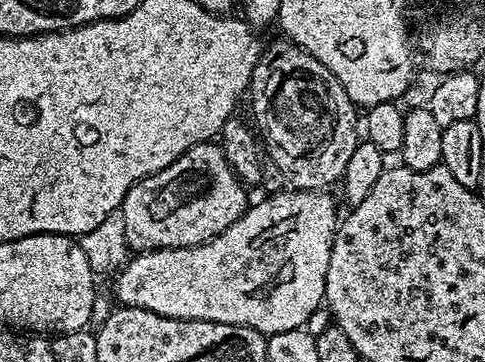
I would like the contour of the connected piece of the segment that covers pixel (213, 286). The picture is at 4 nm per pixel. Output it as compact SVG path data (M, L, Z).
M287 188L279 194L269 194L261 197L261 202L249 205L244 215L230 228L226 228L217 238L209 242L203 242L201 246L187 246L186 248L174 248L173 250L146 250L137 253L129 261L128 265L115 275L116 294L114 298L120 306L133 306L134 308L146 308L150 312L158 312L167 318L181 318L182 320L210 320L218 324L234 324L254 328L259 334L265 336L278 332L290 332L304 328L310 320L311 313L315 309L325 305L324 289L326 288L326 268L330 268L330 248L332 238L336 234L338 214L336 218L336 202L331 198L331 193L323 190L297 190Z

